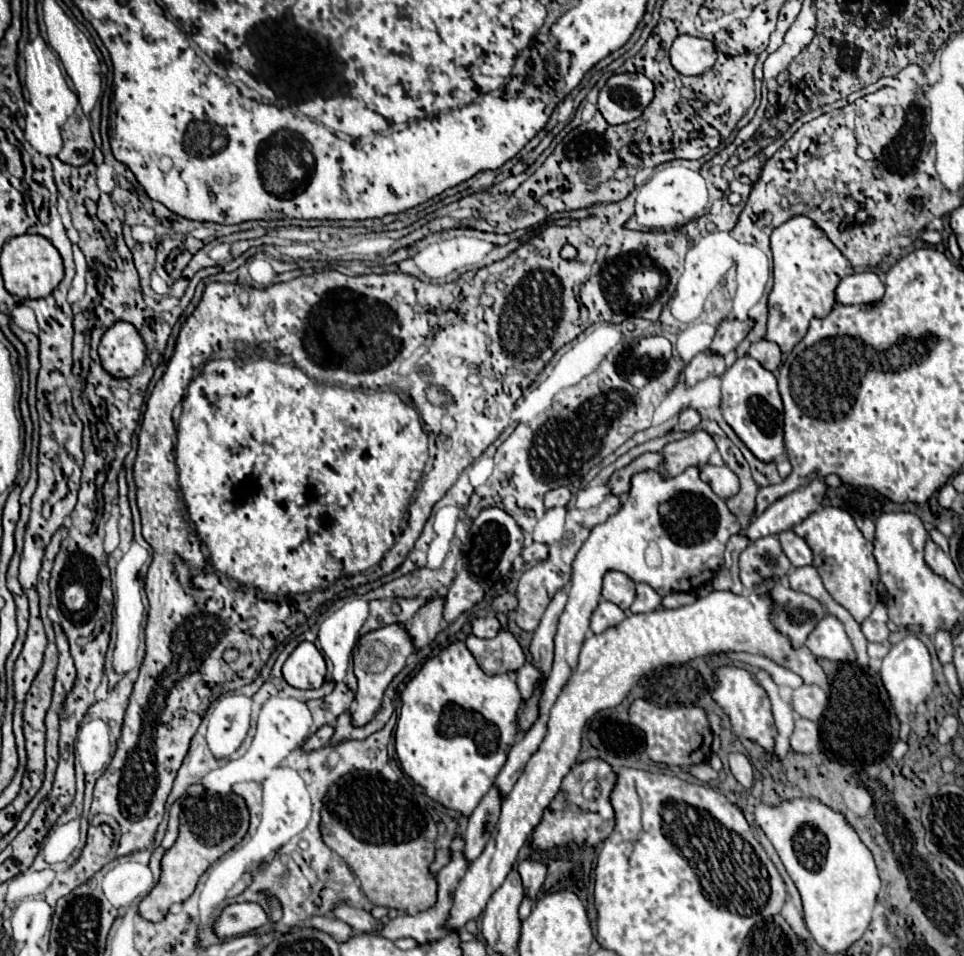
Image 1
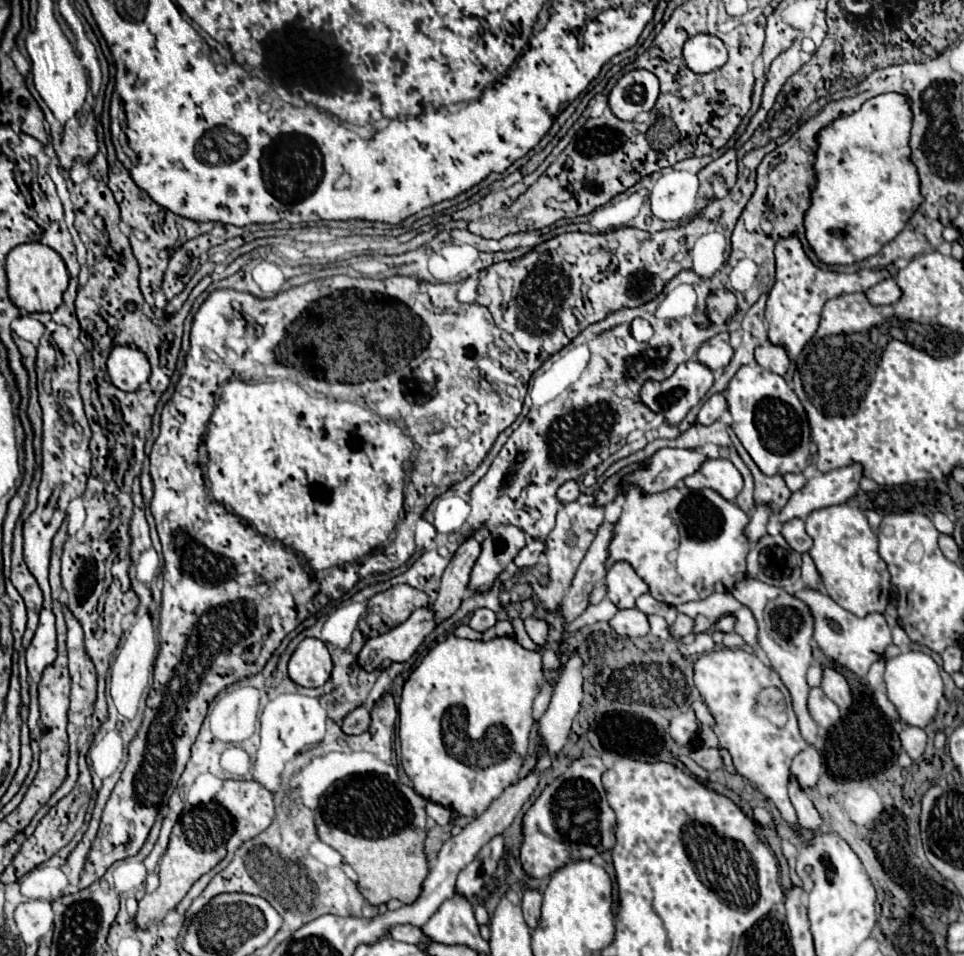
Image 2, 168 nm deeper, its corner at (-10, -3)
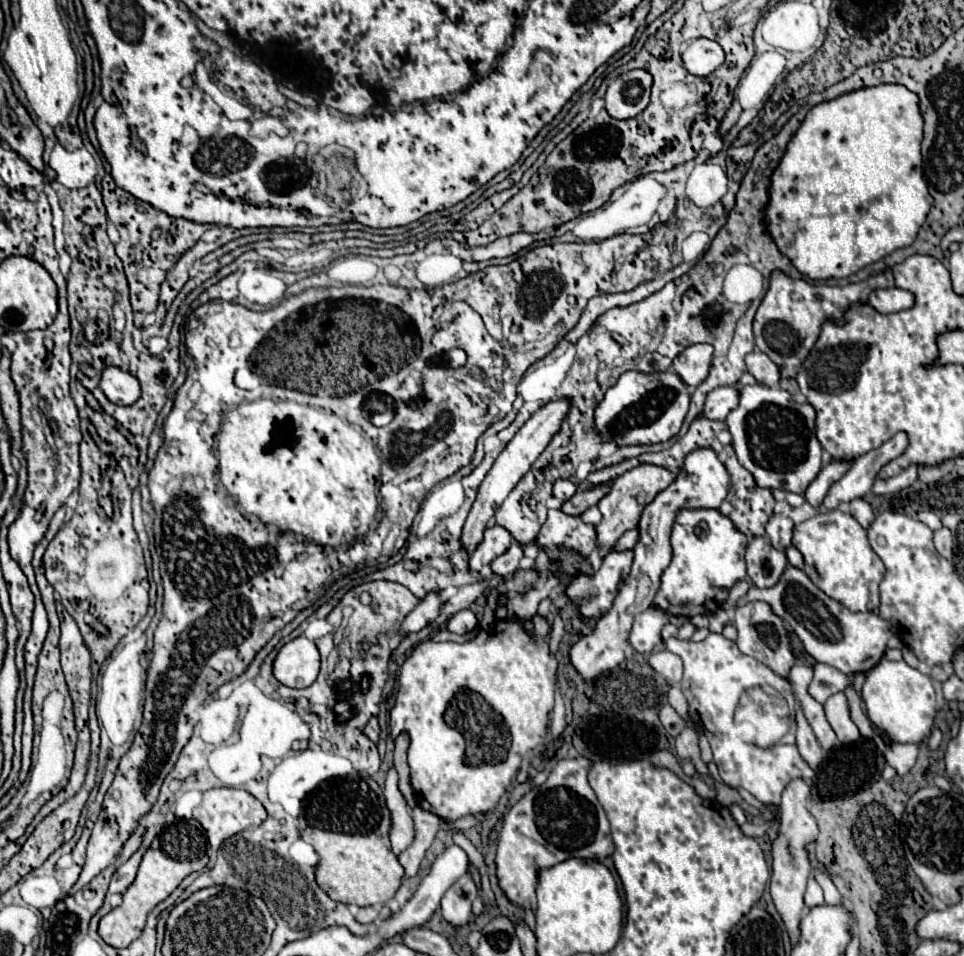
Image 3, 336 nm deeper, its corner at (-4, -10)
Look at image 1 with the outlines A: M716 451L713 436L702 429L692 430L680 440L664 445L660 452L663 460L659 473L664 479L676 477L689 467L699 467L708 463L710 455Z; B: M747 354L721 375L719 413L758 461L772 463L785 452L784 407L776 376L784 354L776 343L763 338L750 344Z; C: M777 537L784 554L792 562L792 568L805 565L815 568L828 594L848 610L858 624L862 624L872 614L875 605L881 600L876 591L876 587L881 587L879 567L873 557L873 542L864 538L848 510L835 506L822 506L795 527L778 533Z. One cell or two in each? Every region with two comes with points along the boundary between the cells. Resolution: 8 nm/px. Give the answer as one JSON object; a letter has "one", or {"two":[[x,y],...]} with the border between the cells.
{"A":"one","B":{"two":[[748,356],[751,356],[766,369],[775,373]]},"C":{"two":[[793,528],[811,551],[811,565]]}}

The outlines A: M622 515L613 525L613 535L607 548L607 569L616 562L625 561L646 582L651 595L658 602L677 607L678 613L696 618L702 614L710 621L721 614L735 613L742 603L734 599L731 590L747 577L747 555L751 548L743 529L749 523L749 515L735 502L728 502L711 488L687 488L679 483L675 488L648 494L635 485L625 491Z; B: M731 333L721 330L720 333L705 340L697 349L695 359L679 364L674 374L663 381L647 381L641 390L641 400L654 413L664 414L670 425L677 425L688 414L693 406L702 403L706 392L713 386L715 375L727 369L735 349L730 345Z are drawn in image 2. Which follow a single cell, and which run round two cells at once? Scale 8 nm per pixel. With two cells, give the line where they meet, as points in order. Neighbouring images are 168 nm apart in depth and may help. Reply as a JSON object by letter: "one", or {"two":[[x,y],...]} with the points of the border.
{"A":{"two":[[730,593],[715,592],[700,600],[686,601],[677,607]]},"B":{"two":[[695,359],[698,359],[716,373]]}}

